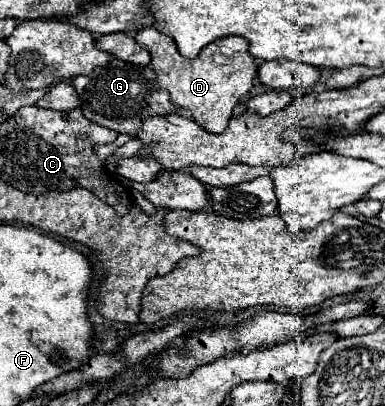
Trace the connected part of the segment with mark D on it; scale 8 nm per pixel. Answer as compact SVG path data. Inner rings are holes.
M151 26L139 30L133 38L137 40L137 44L145 46L147 52L151 52L151 66L157 76L157 88L167 90L171 94L171 102L177 108L189 110L193 120L211 134L219 134L227 128L235 104L253 88L253 78L257 76L257 64L247 52L249 44L245 38L219 38L205 46L193 60L183 58L177 52L173 40Z

